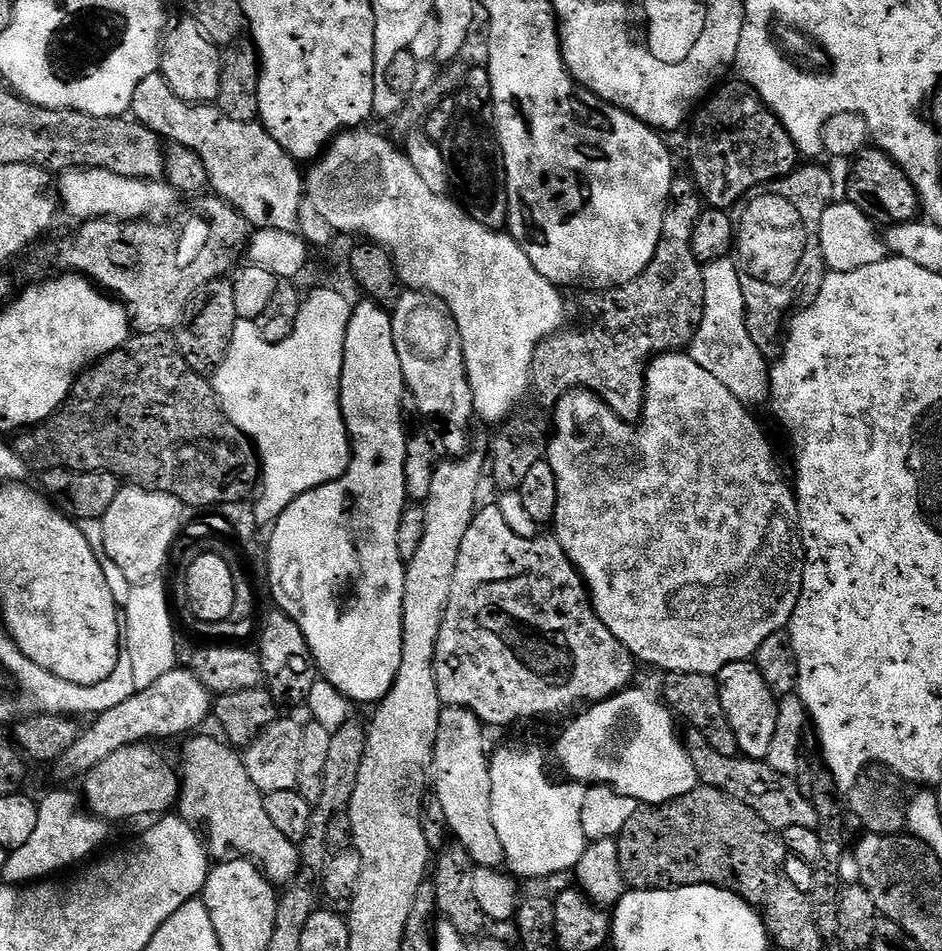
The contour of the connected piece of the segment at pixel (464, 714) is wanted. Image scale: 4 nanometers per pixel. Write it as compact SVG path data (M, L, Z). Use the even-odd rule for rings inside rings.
M441 707L438 718L438 738L434 742L431 787L434 799L442 804L448 831L459 847L465 848L477 868L499 869L505 863L502 841L494 826L492 813L492 783L490 782L490 747L485 724L468 708Z

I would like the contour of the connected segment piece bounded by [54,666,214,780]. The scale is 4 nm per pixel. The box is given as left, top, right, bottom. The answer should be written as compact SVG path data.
M177 666L170 670L168 674L151 683L146 690L135 692L126 702L121 702L119 706L114 706L111 710L106 710L101 716L95 717L92 724L86 730L81 731L78 742L66 750L59 760L55 761L56 776L60 780L72 780L82 778L98 762L106 762L114 750L122 750L131 744L143 744L145 742L164 742L171 736L187 737L195 733L196 728L204 719L209 719L214 708L214 696L209 692L196 676L196 673L187 667Z

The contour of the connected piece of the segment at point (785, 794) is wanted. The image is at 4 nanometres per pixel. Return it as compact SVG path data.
M689 731L687 735L683 737L684 747L688 749L696 767L699 783L703 787L722 790L730 794L730 798L750 806L750 810L757 812L773 830L783 830L790 826L816 829L818 814L814 814L814 806L810 806L810 802L802 798L793 777L778 774L778 770L771 768L767 762L749 760L743 754L738 756L718 754L718 750L714 750L714 746L710 746L710 742L706 742L706 738L702 738L702 734L697 732Z

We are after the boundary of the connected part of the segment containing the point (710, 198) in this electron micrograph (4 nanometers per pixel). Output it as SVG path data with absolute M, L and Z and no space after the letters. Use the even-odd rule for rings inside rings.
M725 83L723 86L717 87L695 109L686 128L686 133L688 132L688 164L692 167L690 179L695 184L703 203L710 208L731 209L731 204L739 205L748 193L753 192L758 186L788 176L798 167L798 160L796 160L798 150L794 146L786 126L782 126L779 118L767 108L762 102L762 98L749 84L735 83L728 85Z

